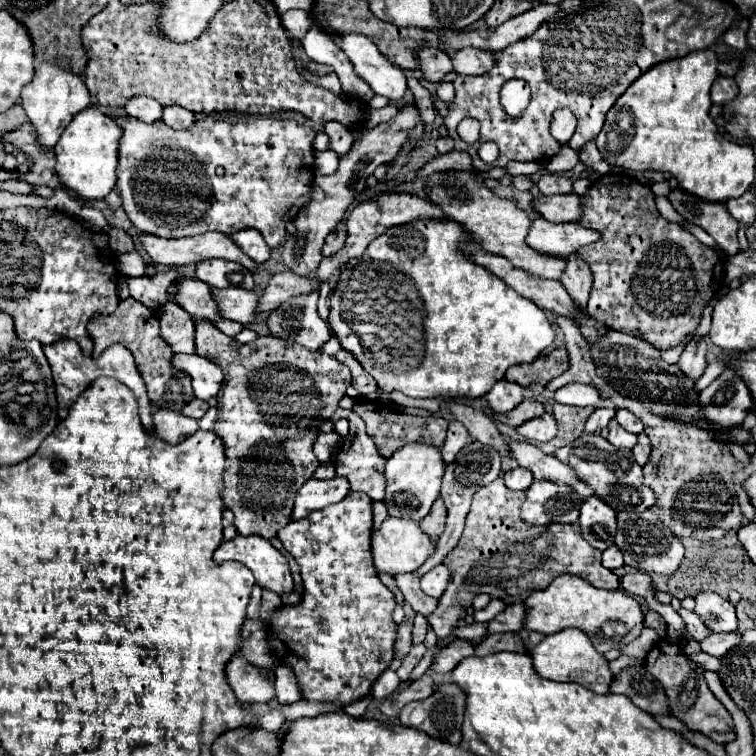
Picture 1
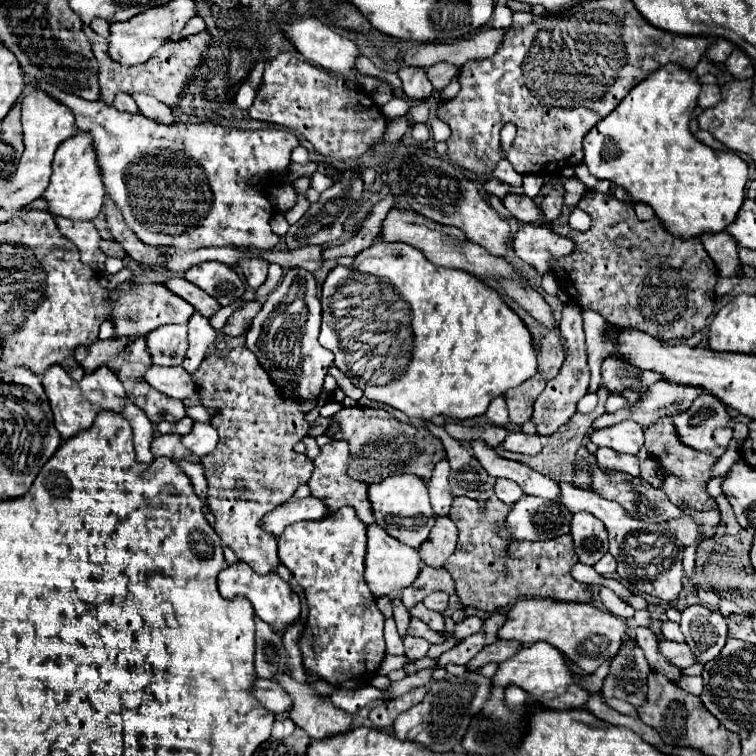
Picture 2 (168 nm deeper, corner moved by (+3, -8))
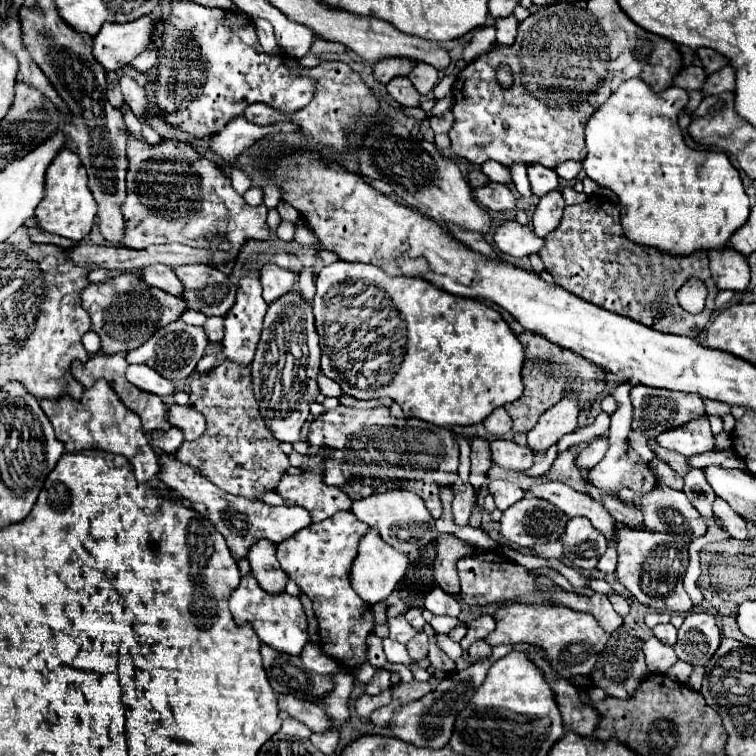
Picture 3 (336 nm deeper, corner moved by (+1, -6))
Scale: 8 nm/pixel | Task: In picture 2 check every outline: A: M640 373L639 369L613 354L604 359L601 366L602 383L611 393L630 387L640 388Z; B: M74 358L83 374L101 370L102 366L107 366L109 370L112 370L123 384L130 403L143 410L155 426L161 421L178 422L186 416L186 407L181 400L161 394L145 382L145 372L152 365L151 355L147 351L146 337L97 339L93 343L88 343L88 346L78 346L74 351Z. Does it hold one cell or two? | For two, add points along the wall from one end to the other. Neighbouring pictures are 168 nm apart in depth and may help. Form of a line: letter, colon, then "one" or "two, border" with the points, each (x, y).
A: one
B: one

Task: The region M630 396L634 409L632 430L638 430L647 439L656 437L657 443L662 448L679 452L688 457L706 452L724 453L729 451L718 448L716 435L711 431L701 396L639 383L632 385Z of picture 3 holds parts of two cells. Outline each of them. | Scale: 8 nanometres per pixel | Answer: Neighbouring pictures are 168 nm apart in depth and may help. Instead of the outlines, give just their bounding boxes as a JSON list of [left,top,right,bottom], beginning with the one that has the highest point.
[[630,383,706,439],[656,414,729,457]]

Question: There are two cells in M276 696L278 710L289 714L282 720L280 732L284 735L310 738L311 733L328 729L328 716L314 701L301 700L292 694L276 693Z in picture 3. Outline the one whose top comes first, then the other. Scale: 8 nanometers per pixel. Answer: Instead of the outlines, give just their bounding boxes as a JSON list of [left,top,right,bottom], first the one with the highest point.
[[276,693,328,733],[280,717,312,738]]

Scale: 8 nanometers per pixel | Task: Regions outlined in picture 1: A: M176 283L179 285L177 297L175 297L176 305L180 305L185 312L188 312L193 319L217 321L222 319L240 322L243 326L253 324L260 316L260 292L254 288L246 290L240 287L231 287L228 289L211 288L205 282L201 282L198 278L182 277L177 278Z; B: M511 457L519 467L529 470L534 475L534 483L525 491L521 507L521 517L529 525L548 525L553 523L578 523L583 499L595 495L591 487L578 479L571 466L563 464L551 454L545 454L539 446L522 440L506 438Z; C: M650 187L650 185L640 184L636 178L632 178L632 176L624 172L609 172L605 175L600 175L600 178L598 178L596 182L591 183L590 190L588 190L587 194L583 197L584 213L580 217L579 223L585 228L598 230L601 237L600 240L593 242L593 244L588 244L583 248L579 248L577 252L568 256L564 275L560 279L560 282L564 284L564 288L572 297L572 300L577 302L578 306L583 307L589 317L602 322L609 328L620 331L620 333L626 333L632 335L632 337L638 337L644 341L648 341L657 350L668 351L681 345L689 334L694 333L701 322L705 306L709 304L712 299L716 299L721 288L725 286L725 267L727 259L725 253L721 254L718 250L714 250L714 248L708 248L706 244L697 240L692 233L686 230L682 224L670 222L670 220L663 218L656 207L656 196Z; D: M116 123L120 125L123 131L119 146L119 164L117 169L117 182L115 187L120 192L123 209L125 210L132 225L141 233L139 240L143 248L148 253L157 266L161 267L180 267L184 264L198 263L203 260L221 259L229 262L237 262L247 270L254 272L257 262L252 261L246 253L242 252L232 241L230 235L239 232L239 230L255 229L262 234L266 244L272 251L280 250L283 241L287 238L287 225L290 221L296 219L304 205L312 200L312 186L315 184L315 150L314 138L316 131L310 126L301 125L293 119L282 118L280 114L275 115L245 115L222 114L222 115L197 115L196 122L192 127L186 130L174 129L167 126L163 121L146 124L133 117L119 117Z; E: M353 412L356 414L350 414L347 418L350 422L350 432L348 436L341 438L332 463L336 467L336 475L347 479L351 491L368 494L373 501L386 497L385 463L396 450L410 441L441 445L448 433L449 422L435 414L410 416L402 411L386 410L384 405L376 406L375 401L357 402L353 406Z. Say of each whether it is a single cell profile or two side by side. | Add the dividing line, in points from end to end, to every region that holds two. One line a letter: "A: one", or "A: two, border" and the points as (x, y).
A: two, border (213, 289), (212, 295), (223, 318)
B: two, border (535, 479), (544, 478), (557, 483), (568, 484), (582, 499)
C: two, border (576, 252), (588, 263), (592, 277), (590, 293), (584, 307)
D: two, border (141, 233), (152, 233), (167, 238), (179, 238), (207, 231), (220, 231), (229, 236)
E: two, border (357, 413), (364, 422), (367, 433), (375, 443), (376, 449), (386, 459)

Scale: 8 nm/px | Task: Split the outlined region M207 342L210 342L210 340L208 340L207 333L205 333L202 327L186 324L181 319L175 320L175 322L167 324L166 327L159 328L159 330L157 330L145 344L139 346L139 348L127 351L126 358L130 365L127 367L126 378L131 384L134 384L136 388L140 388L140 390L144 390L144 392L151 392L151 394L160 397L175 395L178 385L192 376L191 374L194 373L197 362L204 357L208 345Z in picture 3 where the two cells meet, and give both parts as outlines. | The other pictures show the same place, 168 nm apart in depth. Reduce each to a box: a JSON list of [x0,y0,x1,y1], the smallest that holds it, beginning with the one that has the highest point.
[[127,320,208,385],[126,364,178,396]]

